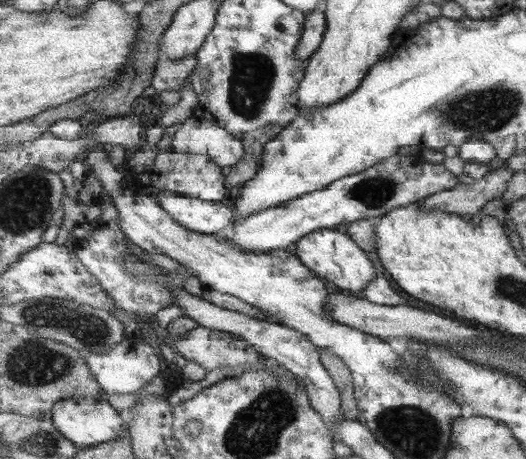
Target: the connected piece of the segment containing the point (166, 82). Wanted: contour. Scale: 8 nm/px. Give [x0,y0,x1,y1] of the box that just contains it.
[150,54,198,93]

